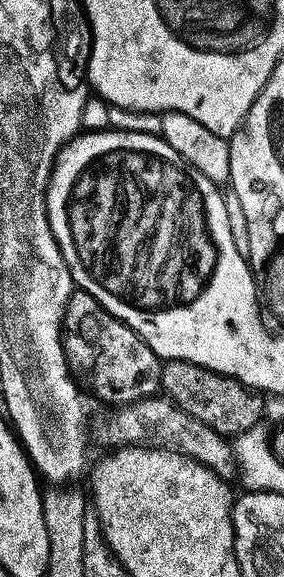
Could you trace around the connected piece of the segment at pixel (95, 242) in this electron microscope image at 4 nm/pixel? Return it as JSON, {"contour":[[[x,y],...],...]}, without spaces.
{"contour":[[[103,129],[100,135],[87,134],[80,134],[63,148],[58,161],[55,162],[51,184],[47,190],[47,212],[53,237],[69,265],[71,276],[75,278],[76,288],[93,296],[114,319],[120,319],[132,333],[146,343],[148,352],[158,355],[160,360],[189,361],[218,375],[231,371],[231,367],[235,367],[235,355],[239,355],[239,327],[247,327],[251,286],[257,283],[257,279],[248,259],[237,253],[232,226],[229,225],[225,195],[220,184],[209,181],[209,177],[193,169],[193,165],[189,165],[181,157],[181,153],[177,153],[177,149],[170,147],[158,135],[142,135],[114,129]]]}

